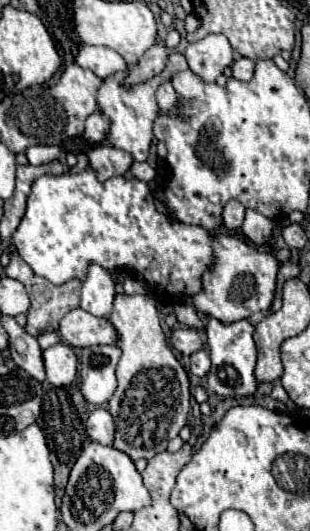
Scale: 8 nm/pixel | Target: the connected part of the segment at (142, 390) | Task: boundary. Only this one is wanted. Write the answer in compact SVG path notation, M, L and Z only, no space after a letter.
M126 293L116 295L110 321L118 331L118 347L122 349L116 369L118 389L108 401L108 411L116 421L114 447L128 453L134 461L140 457L152 459L156 453L166 449L168 441L174 439L186 423L190 411L188 375L166 345L156 301L152 297Z

